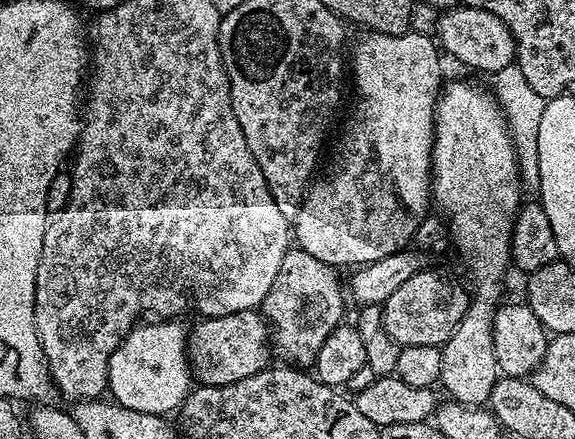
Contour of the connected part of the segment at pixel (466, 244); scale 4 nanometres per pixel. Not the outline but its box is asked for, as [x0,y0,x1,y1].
[431,80,522,406]

